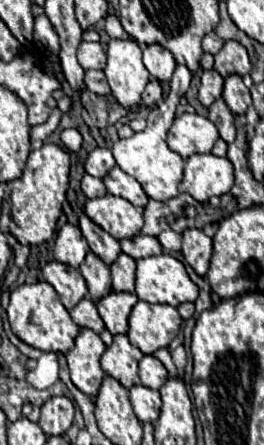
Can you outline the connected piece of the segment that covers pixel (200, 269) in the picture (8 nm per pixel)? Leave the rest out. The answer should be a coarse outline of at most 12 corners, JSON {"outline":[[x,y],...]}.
{"outline":[[186,229],[182,255],[206,275],[212,239],[202,229]]}

